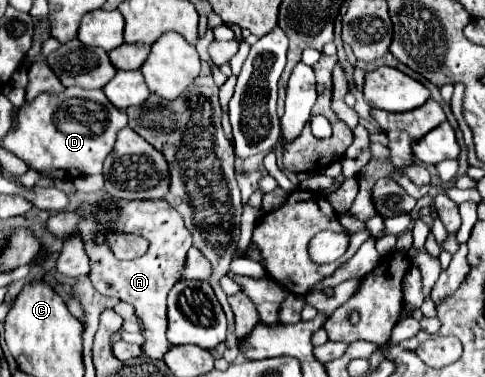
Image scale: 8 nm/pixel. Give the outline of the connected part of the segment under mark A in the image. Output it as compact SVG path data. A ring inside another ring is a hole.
M126 201L126 203L118 203L114 207L114 219L112 221L106 221L106 225L110 227L108 231L102 227L102 223L98 221L98 215L106 211L102 205L98 203L82 203L78 205L76 213L80 215L80 221L78 221L78 229L80 229L80 235L82 235L82 241L84 241L84 247L86 247L86 253L90 257L90 281L94 285L94 289L102 295L110 295L110 297L118 297L122 301L128 301L134 305L136 309L136 317L138 317L138 323L142 327L142 335L144 335L144 343L142 343L142 353L150 359L162 359L164 353L170 349L170 343L166 339L166 297L170 293L170 289L174 287L174 283L178 281L178 275L180 275L180 269L184 265L184 259L186 259L186 253L188 249L192 247L192 235L190 231L186 229L182 217L166 203L166 201ZM114 233L114 235L142 235L148 239L150 247L146 251L146 255L138 257L138 259L132 259L132 261L120 261L114 257L114 253L110 251L110 245L106 241L106 237ZM96 235L102 235L104 241L98 241Z

